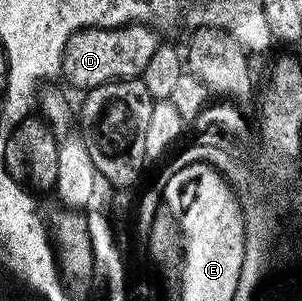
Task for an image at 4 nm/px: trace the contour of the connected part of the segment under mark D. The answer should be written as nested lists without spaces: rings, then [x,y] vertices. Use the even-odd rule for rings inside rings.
[[[128,24],[124,28],[86,28],[83,32],[77,32],[68,42],[68,46],[62,49],[62,76],[74,88],[90,94],[93,88],[113,86],[118,80],[133,82],[134,79],[145,77],[148,70],[148,62],[156,55],[160,43],[153,27],[145,24]]]

